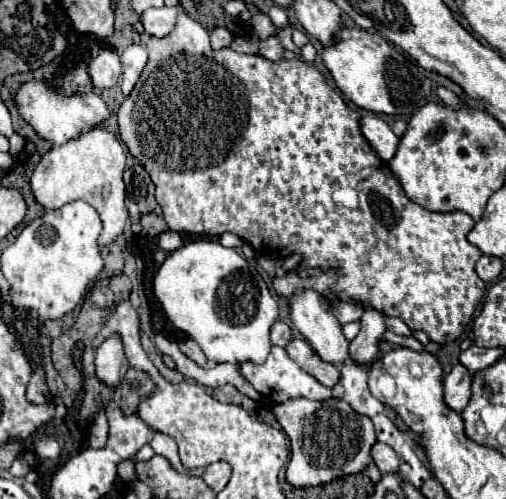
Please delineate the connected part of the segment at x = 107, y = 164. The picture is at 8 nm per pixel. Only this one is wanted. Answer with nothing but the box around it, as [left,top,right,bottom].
[31,125,129,245]

